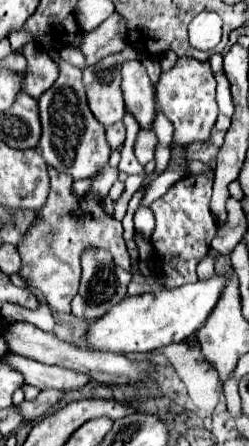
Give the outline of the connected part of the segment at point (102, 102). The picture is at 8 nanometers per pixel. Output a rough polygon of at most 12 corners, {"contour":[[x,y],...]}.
{"contour":[[139,51],[103,57],[83,69],[87,103],[107,129],[121,121],[121,61]]}

